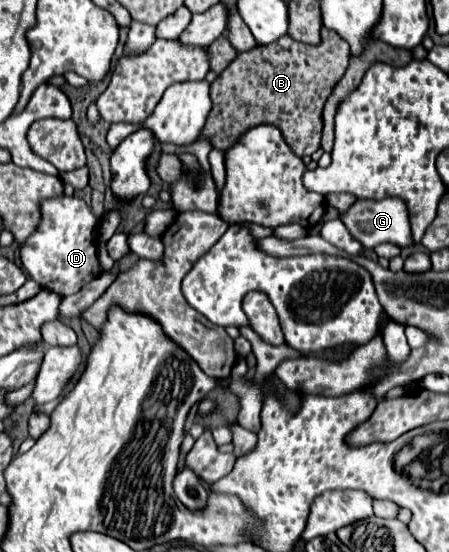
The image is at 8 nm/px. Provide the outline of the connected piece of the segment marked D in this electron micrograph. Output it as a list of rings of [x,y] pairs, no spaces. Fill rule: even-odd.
[[[57,196],[45,198],[39,202],[41,220],[35,232],[21,244],[21,264],[41,288],[57,292],[61,296],[69,296],[81,290],[85,282],[93,278],[93,274],[101,274],[101,266],[97,260],[97,216],[91,206],[87,206],[77,196]]]

